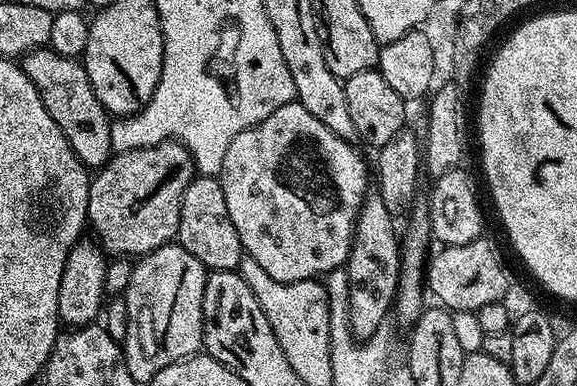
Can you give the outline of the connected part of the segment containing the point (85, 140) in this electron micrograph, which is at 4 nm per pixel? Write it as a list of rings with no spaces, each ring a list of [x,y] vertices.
[[[48,47],[26,53],[19,64],[27,79],[35,83],[43,99],[43,107],[47,107],[47,115],[51,115],[51,119],[59,123],[63,135],[67,135],[71,151],[75,151],[86,169],[102,169],[114,154],[111,147],[111,117],[99,103],[91,87],[91,79],[87,79],[84,64],[76,57],[61,57]]]

